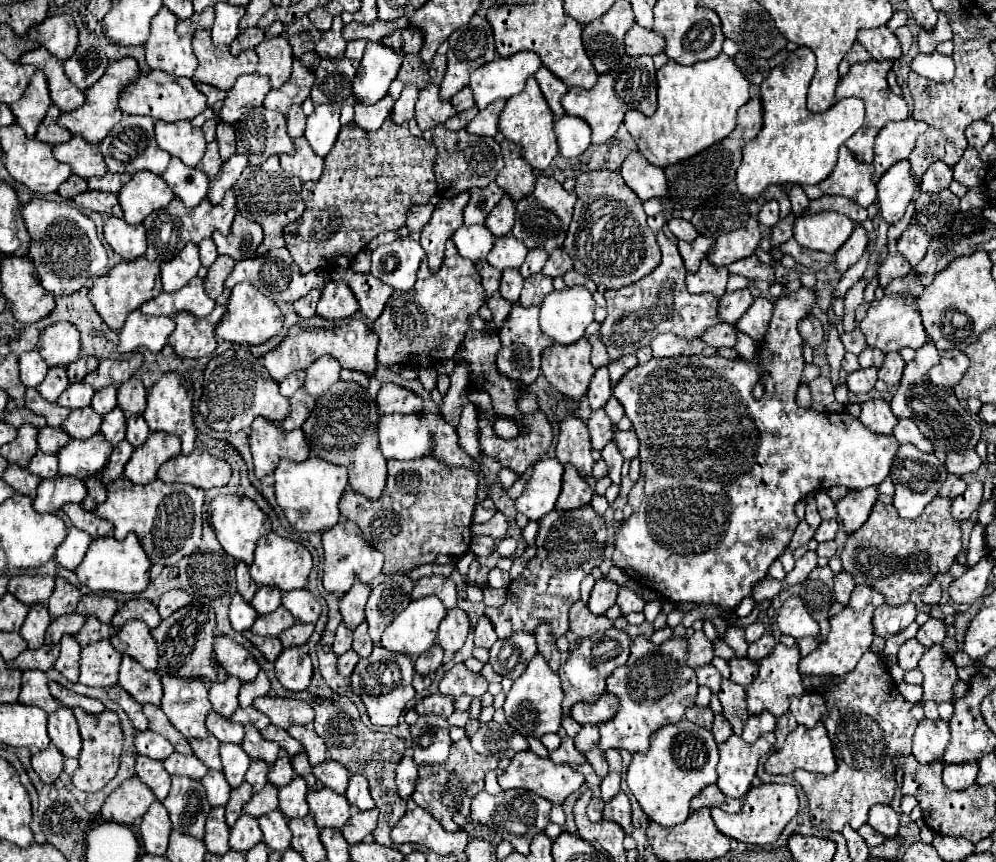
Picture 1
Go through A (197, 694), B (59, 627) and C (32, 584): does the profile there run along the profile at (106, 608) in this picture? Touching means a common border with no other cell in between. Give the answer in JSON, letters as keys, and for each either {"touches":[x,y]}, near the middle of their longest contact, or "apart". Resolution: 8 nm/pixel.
{"A":"apart","B":{"touches":[81,614]},"C":"apart"}

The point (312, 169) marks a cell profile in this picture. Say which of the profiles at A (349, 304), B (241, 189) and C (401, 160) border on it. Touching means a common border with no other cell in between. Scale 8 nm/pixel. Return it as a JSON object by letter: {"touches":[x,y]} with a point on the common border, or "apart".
{"A":"apart","B":{"touches":[288,173]},"C":{"touches":[320,176]}}

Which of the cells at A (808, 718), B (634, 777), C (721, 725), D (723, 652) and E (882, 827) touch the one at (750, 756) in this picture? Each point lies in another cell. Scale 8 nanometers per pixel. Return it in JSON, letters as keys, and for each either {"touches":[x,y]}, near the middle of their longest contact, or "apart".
{"A":"apart","B":{"touches":[717,763]},"C":{"touches":[725,741]},"D":"apart","E":"apart"}

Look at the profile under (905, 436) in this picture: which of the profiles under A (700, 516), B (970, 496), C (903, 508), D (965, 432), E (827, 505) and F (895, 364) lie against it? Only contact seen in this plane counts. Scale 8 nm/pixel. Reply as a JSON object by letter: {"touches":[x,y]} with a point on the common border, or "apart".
{"A":{"touches":[896,438]},"B":"apart","C":{"touches":[918,448]},"D":{"touches":[920,431]},"E":"apart","F":"apart"}

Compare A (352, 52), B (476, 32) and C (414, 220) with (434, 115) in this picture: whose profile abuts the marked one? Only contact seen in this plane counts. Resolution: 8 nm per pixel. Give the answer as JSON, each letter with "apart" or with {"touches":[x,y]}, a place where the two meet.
{"A":"apart","B":{"touches":[440,96]},"C":"apart"}

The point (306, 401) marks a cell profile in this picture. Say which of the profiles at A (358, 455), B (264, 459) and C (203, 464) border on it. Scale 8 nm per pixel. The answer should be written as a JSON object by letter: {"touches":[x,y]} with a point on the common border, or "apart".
{"A":{"touches":[309,413]},"B":{"touches":[286,430]},"C":"apart"}

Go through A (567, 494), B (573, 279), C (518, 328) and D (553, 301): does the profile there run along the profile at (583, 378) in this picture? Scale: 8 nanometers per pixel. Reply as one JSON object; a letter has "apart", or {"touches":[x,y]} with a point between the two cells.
{"A":"apart","B":"apart","C":{"touches":[541,357]},"D":{"touches":[570,344]}}

